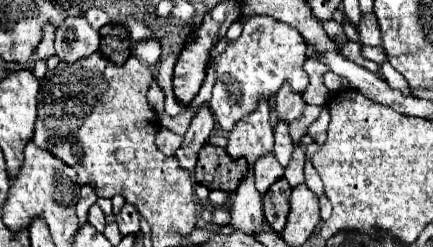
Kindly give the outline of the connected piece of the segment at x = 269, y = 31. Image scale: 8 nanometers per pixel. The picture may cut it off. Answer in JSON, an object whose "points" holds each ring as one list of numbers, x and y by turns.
{"points":[[250,16,242,22,242,28,240,38,230,40,216,62,216,84,210,108,224,130,230,130,240,118,250,114,260,98,270,98,278,92,284,80,290,80,290,86,296,92,304,92,308,86,308,74,302,68,306,60,306,44,300,32,268,16]]}

